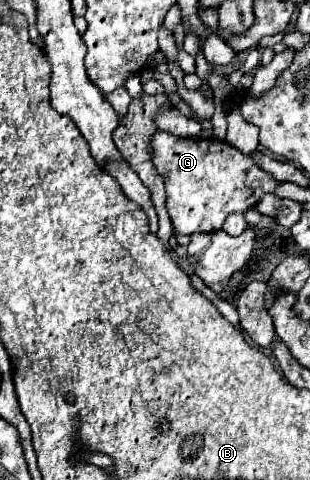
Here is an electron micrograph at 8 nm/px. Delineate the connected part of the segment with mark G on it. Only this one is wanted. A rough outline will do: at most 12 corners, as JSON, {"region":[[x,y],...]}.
{"region":[[150,137],[176,237],[278,185],[214,137]]}

